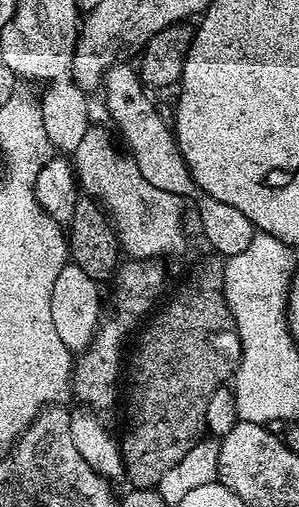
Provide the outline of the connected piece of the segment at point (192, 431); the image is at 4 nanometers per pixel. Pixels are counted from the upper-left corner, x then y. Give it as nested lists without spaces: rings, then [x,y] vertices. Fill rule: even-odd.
[[[212,263],[198,268],[169,297],[168,304],[143,324],[144,332],[137,337],[136,348],[133,351],[131,348],[126,363],[128,432],[124,441],[122,439],[122,452],[124,474],[133,488],[159,488],[162,477],[166,477],[166,473],[170,473],[170,469],[174,469],[174,465],[178,465],[178,461],[182,461],[182,457],[205,438],[206,405],[210,405],[212,394],[225,386],[239,369],[240,339],[224,296],[223,275],[223,270]]]

